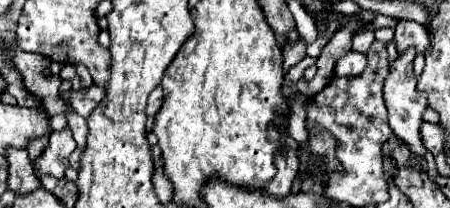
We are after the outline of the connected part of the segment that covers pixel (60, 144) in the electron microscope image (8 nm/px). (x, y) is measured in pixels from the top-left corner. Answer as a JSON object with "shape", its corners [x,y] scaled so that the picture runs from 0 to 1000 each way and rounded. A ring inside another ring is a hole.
{"shape":[[[156,620],[138,630],[116,630],[111,639],[111,688],[102,726],[89,745],[89,764],[76,784],[76,813],[120,841],[129,861],[142,861],[142,822],[151,813],[151,755],[169,716],[169,678],[160,659]]]}

